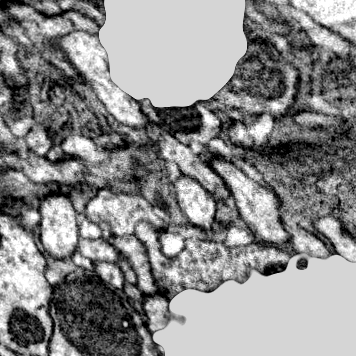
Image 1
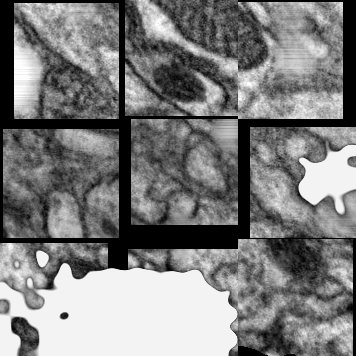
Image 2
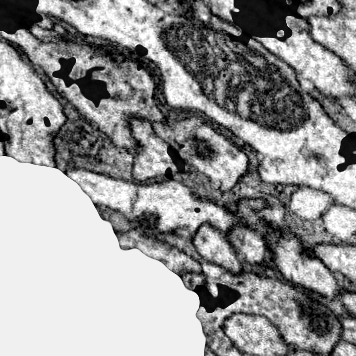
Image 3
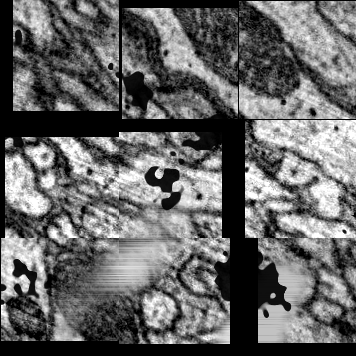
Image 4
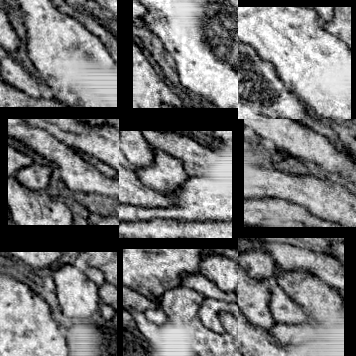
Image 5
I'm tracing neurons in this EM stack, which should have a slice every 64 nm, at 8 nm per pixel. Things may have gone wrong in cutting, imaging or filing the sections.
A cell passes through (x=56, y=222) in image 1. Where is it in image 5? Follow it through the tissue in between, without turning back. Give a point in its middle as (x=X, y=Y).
(x=79, y=298)

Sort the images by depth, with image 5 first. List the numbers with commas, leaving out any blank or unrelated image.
5, 4, 3, 2, 1

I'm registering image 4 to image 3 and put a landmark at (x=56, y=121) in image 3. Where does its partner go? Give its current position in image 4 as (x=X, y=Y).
(x=60, y=52)

